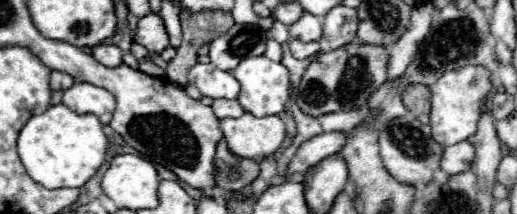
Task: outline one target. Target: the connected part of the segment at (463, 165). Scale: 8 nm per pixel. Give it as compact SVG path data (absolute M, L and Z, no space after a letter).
M462 140L458 144L452 144L452 146L444 148L442 170L448 176L464 172L466 168L470 168L470 160L474 160L474 146L468 140Z

